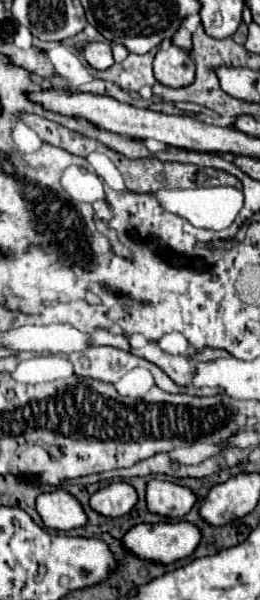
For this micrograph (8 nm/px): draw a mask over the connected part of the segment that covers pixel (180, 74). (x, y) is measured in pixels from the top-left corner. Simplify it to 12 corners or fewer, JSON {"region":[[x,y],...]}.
{"region":[[176,45],[154,57],[154,77],[168,87],[194,81],[192,57]]}

